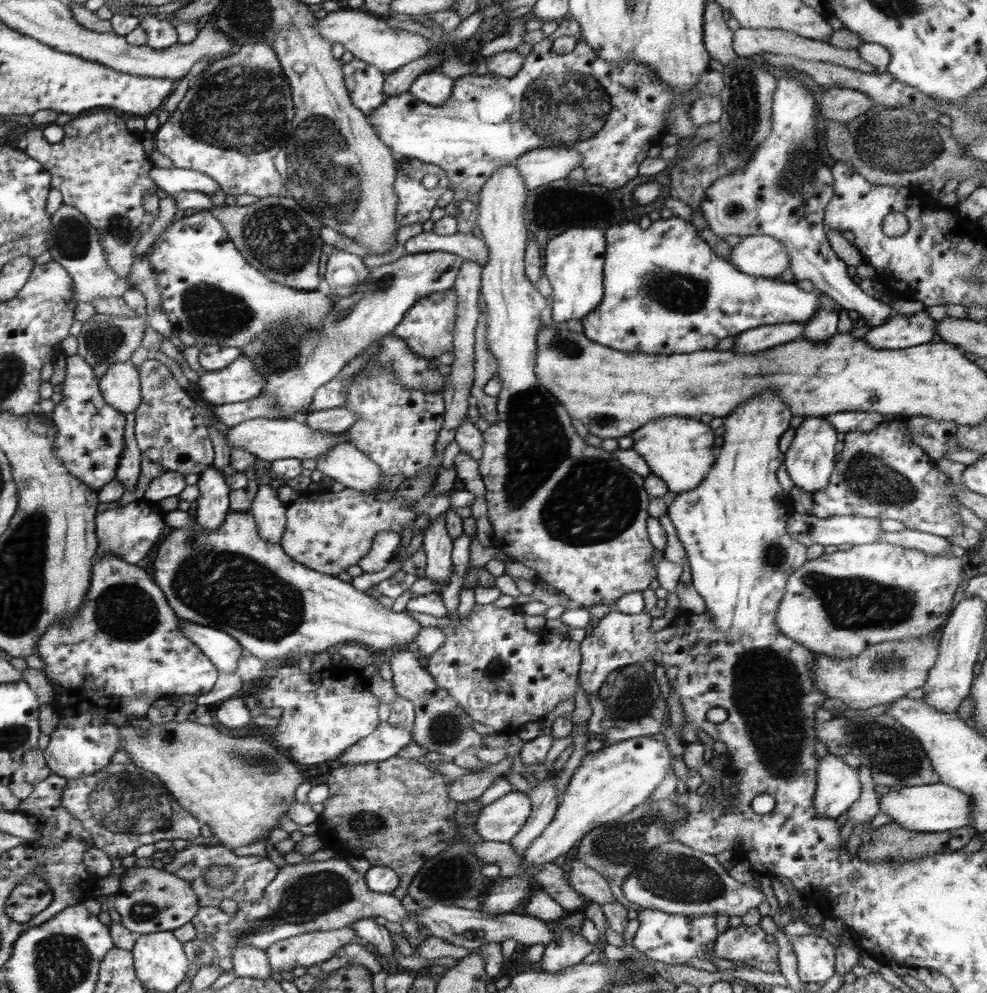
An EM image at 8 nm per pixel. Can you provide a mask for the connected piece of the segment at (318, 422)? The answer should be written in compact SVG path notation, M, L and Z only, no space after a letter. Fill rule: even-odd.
M335 407L326 410L318 410L307 413L304 422L310 428L327 433L339 433L348 431L349 427L357 421L357 414L346 407Z

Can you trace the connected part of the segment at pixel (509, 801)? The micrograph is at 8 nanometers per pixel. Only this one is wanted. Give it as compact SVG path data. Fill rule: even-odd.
M510 791L498 800L483 807L476 830L484 841L510 843L524 826L532 811L530 797L520 791Z

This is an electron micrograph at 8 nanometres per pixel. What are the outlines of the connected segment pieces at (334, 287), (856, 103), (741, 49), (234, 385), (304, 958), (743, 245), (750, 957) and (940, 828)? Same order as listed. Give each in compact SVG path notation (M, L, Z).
M340 249L328 257L324 276L330 288L329 294L350 296L369 278L369 274L370 269L364 265L362 256Z
M842 87L825 88L818 110L826 119L836 123L850 123L854 118L874 108L866 94Z
M738 28L733 32L732 47L738 57L752 57L760 53L790 54L790 57L798 57L810 61L820 61L856 70L864 73L874 73L875 67L860 58L856 49L834 48L830 43L820 40L810 40L798 36L795 32L782 29L769 28Z
M240 355L222 370L200 373L198 383L192 383L192 392L196 399L206 400L214 406L256 398L266 383L253 360Z
M350 927L326 932L311 932L279 940L265 951L269 958L271 969L282 973L291 971L296 966L308 969L314 964L334 960L338 947L355 942L356 934Z
M745 236L732 246L731 263L740 272L764 278L782 278L789 270L789 252L771 236Z
M759 924L728 927L716 937L713 952L720 958L731 960L735 966L744 965L765 972L780 972L778 947L766 941L766 932Z
M942 782L936 784L926 784L920 786L903 786L898 791L893 791L879 796L881 798L880 812L890 817L890 822L898 823L900 826L911 831L918 832L944 832L956 830L963 826L968 826L970 817L971 800L962 791L952 788Z

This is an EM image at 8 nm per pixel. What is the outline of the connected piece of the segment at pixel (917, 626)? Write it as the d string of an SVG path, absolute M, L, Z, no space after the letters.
M885 541L854 546L846 552L825 553L818 559L808 560L786 581L786 593L776 612L777 627L809 651L842 660L858 656L873 644L909 637L924 638L948 621L956 590L969 568L965 560L965 557L928 556L920 550L901 548Z

